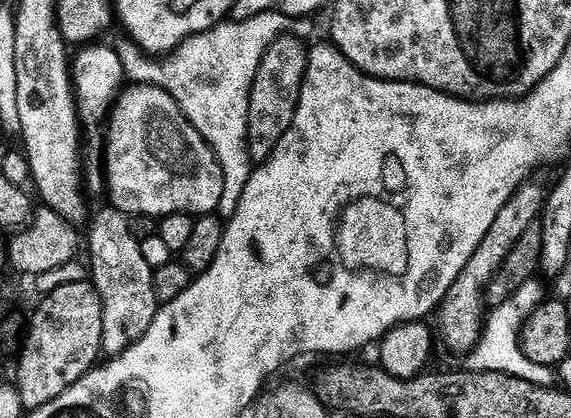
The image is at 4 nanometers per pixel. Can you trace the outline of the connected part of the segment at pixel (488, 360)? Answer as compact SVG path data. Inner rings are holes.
M527 279L492 313L490 310L484 322L483 335L475 346L474 352L468 354L467 357L468 368L472 372L511 374L534 385L547 388L552 386L555 377L552 368L530 361L523 355L520 347L522 329L535 310L546 301L548 296L546 293L547 289L543 282L537 279Z

